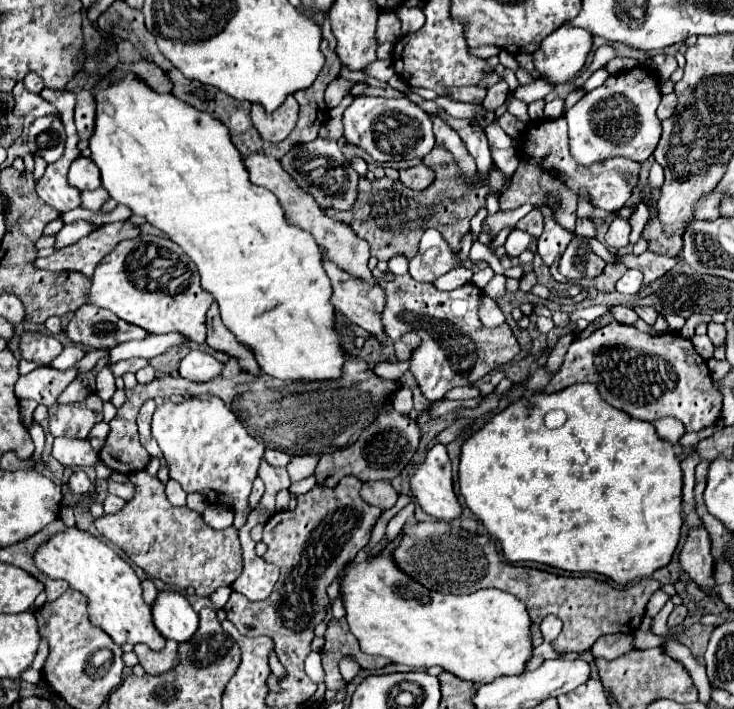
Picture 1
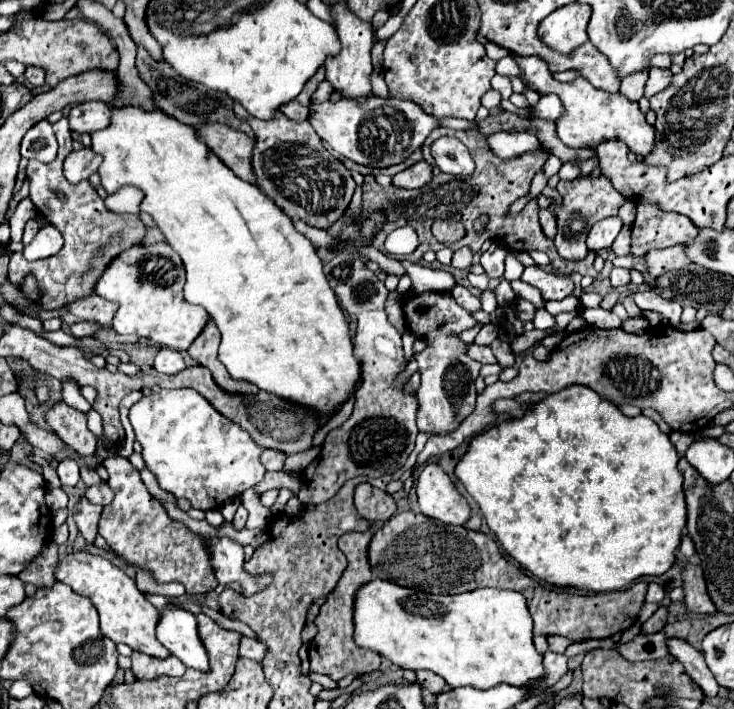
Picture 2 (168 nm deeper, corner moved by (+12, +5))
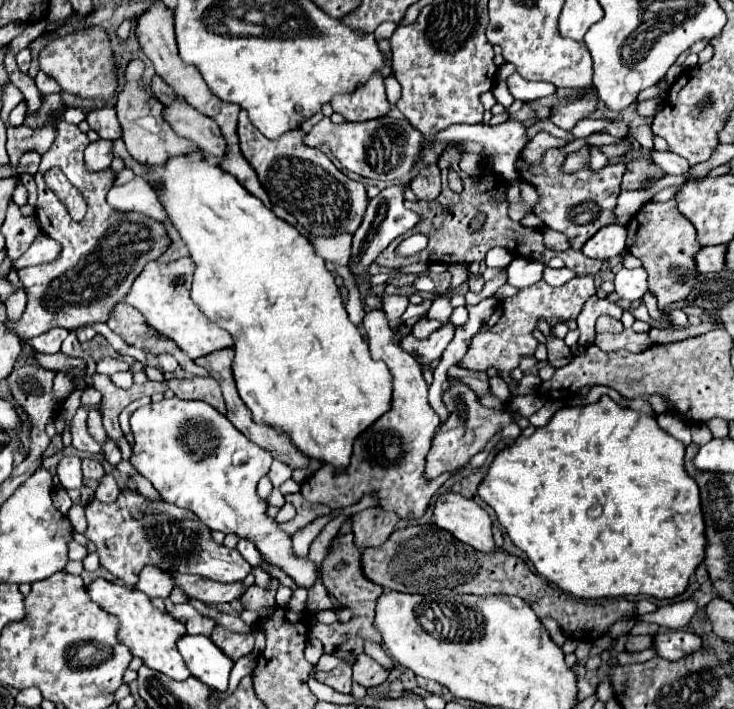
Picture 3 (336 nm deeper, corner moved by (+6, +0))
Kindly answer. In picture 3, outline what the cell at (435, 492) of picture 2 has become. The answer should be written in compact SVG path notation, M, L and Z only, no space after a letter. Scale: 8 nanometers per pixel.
M458 493L440 495L434 507L434 523L476 551L488 555L498 553L492 539L492 521L488 513L472 499Z

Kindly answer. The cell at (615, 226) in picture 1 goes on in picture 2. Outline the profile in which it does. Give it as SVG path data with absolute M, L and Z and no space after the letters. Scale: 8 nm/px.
M610 216L610 218L596 222L588 234L588 240L586 240L588 250L598 252L602 248L610 248L614 238L618 236L620 228L622 228L622 220L618 216Z

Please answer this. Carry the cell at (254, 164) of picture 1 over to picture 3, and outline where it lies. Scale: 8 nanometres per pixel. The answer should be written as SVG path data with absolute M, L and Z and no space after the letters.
M182 99L164 107L162 117L168 119L170 127L180 137L186 137L186 139L198 143L208 157L212 157L216 161L220 161L224 157L226 141L220 135L220 129L214 119L202 115L200 111L196 111L194 107L190 107Z

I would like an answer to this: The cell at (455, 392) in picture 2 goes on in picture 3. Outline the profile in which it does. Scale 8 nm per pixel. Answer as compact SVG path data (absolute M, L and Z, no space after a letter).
M454 383L448 385L448 389L444 391L444 403L448 407L448 421L444 425L438 427L436 437L434 437L434 445L428 453L428 461L426 461L426 477L434 479L440 477L442 473L458 473L464 465L470 463L470 459L480 453L486 443L506 425L512 423L512 419L506 413L500 411L492 411L486 409L478 403L476 393L462 385L462 383Z

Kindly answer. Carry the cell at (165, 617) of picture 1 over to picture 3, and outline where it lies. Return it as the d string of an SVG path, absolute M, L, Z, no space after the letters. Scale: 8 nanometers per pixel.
M184 635L178 641L178 651L182 653L190 673L212 687L218 693L228 689L228 677L234 661L230 661L214 643L204 635Z

